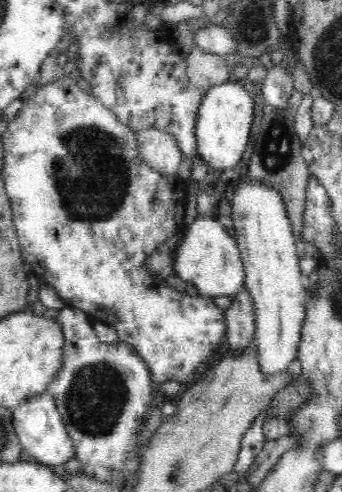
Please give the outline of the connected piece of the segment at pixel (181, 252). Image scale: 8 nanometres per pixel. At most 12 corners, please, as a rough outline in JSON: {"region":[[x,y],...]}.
{"region":[[212,214],[182,230],[173,273],[194,293],[245,285],[237,240]]}

